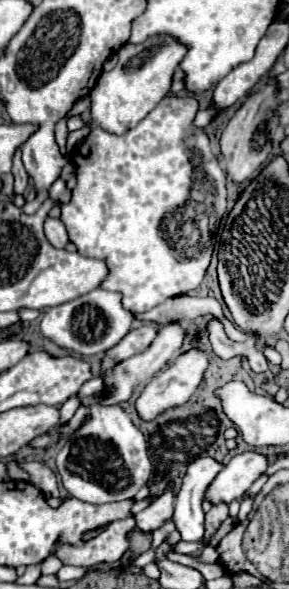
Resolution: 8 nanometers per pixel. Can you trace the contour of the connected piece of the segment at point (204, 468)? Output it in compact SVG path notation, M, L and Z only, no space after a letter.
M199 457L187 467L183 485L175 497L175 511L171 517L177 531L181 533L181 541L199 541L203 537L205 513L199 513L201 499L221 469L223 463L217 463L209 457Z

